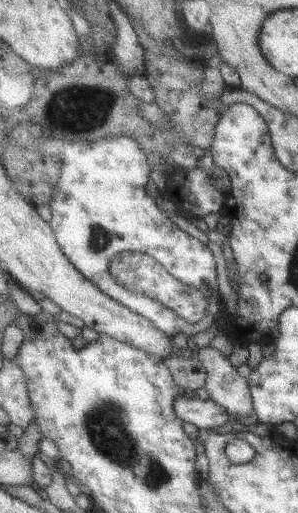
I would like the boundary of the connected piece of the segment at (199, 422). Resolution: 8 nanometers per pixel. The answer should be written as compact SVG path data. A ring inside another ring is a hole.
M181 395L175 399L175 414L185 423L190 423L201 430L214 430L225 423L233 421L232 416L221 405L199 397Z

